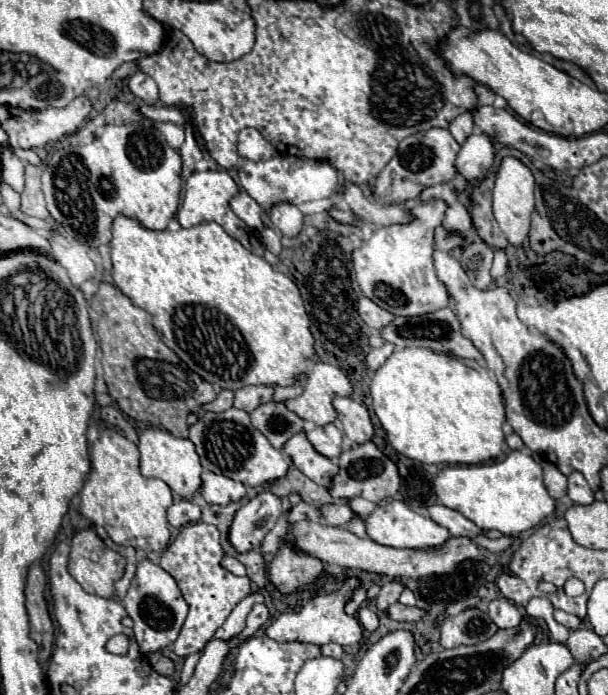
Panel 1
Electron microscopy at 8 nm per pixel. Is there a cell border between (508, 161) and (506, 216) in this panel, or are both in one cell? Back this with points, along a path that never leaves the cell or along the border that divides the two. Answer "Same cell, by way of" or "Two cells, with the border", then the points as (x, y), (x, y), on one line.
Same cell, by way of (509, 189)

